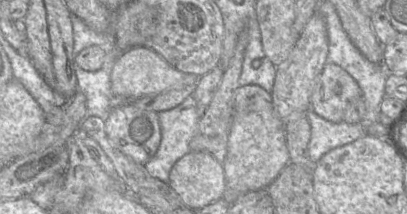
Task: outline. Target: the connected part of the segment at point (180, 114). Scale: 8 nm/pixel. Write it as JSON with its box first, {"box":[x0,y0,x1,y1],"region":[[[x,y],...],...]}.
{"box":[143,96,204,184],"region":[[[192,96],[170,110],[158,112],[161,142],[155,155],[143,165],[152,177],[168,184],[172,166],[190,152],[189,143],[204,112]]]}

